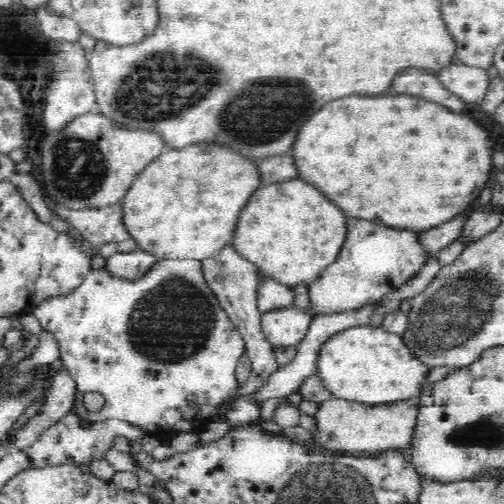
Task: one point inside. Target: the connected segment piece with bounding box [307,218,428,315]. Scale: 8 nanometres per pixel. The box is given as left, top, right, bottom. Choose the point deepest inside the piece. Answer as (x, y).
(374, 261)

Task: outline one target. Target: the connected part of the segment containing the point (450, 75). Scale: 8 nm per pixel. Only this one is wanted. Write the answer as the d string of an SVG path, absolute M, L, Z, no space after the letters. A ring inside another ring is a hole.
M452 64L438 71L437 76L450 92L470 104L480 104L490 84L490 74L486 67Z

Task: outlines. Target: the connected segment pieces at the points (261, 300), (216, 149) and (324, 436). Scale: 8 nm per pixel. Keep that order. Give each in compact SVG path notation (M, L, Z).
M261 278L257 288L257 305L261 314L280 310L294 304L292 287L278 283L272 278Z
M212 141L190 143L183 147L167 147L134 179L123 199L126 229L131 238L158 258L185 258L201 261L214 256L234 241L236 224L242 208L260 186L260 174L254 162L230 146Z
M341 398L323 400L318 403L318 410L314 414L316 430L312 430L312 440L325 452L339 452L340 454L376 456L383 450L395 449L396 447L409 450L415 418L418 416L417 408L417 398L386 405L367 405Z

